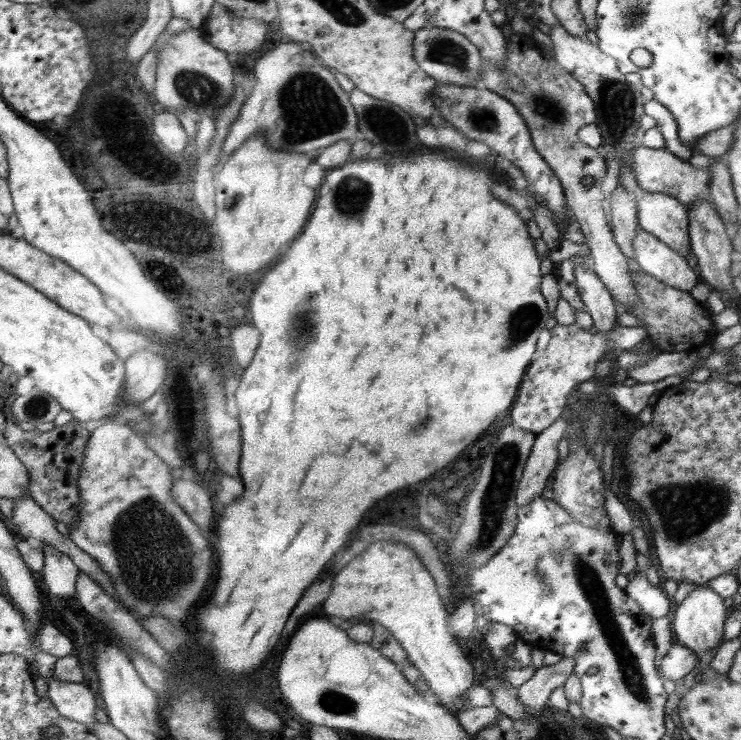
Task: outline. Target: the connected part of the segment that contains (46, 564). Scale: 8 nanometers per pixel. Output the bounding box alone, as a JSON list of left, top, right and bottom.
[40,543,79,601]

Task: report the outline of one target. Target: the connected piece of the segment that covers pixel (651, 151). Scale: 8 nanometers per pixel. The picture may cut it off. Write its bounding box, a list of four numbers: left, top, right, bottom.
[631,144,711,208]

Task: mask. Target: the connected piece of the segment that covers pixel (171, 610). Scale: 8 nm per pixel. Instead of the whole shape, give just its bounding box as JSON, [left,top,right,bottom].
[69,418,216,624]

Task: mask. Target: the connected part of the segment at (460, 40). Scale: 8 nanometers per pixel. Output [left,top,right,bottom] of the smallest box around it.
[412,27,482,87]

